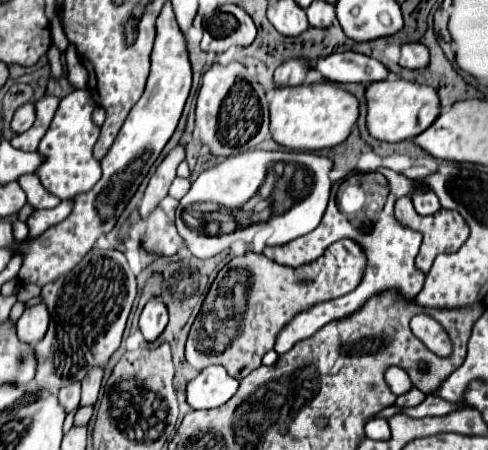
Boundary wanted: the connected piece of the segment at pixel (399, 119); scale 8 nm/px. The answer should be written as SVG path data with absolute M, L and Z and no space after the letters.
M387 79L367 85L367 101L369 101L369 115L367 115L369 133L375 139L389 141L389 143L415 139L441 113L441 101L435 87L401 81L401 79Z

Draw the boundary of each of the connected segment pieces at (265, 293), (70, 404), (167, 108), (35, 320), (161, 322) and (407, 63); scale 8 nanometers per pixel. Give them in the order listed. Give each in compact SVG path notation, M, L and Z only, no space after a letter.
M351 239L333 243L317 261L299 269L289 269L257 253L231 259L213 279L199 317L195 317L185 345L187 363L197 371L211 363L223 365L231 377L243 379L261 365L263 355L273 349L277 333L287 321L315 303L341 297L355 289L363 277L365 265L367 259L361 247Z
M73 381L71 385L65 385L59 389L59 401L63 403L63 407L67 407L67 411L73 411L79 405L79 397L81 397L79 381Z
M167 1L157 17L157 39L151 55L151 73L147 79L147 87L141 99L129 111L111 149L99 161L103 171L99 183L95 183L95 189L81 193L73 199L73 211L67 219L47 229L41 237L31 241L29 247L23 249L25 259L19 271L21 283L35 283L43 287L61 277L63 273L69 273L91 251L97 237L109 233L115 227L117 217L125 209L127 201L133 197L139 183L143 181L143 177L159 157L161 149L173 135L191 89L191 77L193 71L187 41L175 21L171 3Z
M37 303L33 307L27 307L25 313L19 317L17 335L21 341L35 345L47 333L47 325L49 325L47 307L43 303Z
M149 301L141 313L139 329L147 343L153 343L167 327L167 309L161 301Z
M405 43L401 45L399 63L409 69L423 69L429 63L429 49L423 43Z

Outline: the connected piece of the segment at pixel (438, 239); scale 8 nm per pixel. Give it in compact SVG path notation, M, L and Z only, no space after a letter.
M401 197L395 203L395 217L403 225L413 227L423 233L421 251L415 259L417 267L423 273L431 269L431 263L439 253L457 251L469 237L469 225L457 211L441 209L431 217L421 217L415 213L409 197Z

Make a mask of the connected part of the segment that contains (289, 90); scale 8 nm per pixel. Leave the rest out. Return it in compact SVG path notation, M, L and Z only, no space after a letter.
M327 81L317 85L281 85L271 101L271 135L291 151L319 151L343 143L359 119L359 99Z

